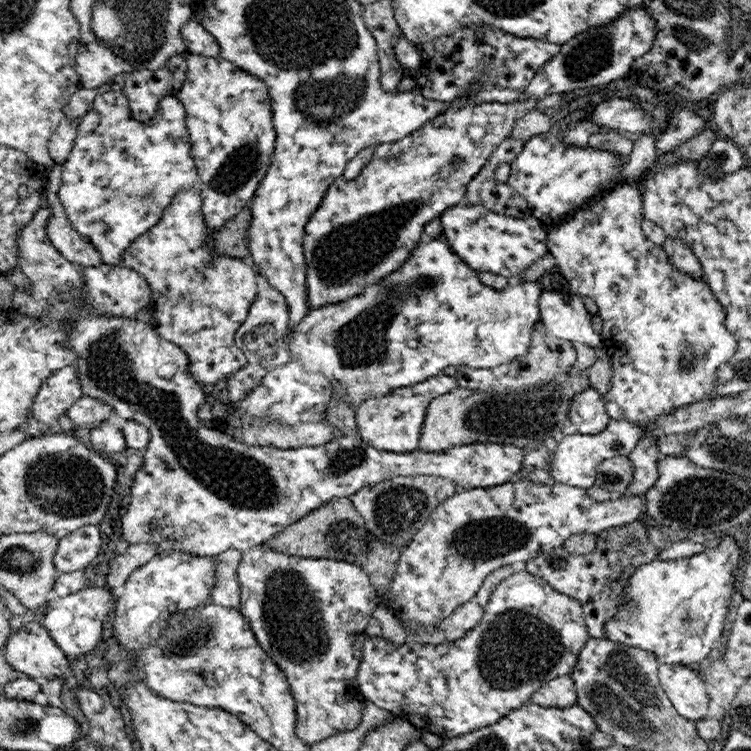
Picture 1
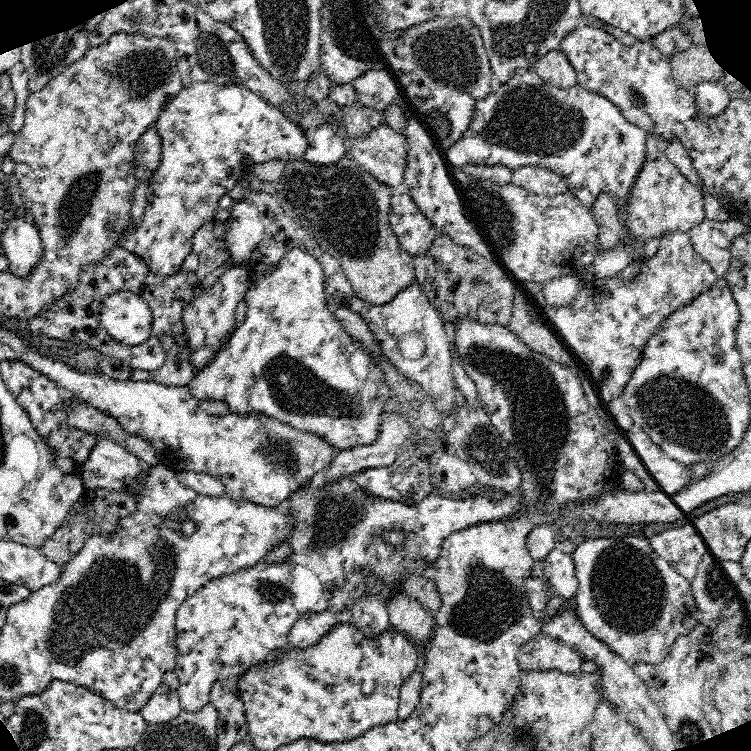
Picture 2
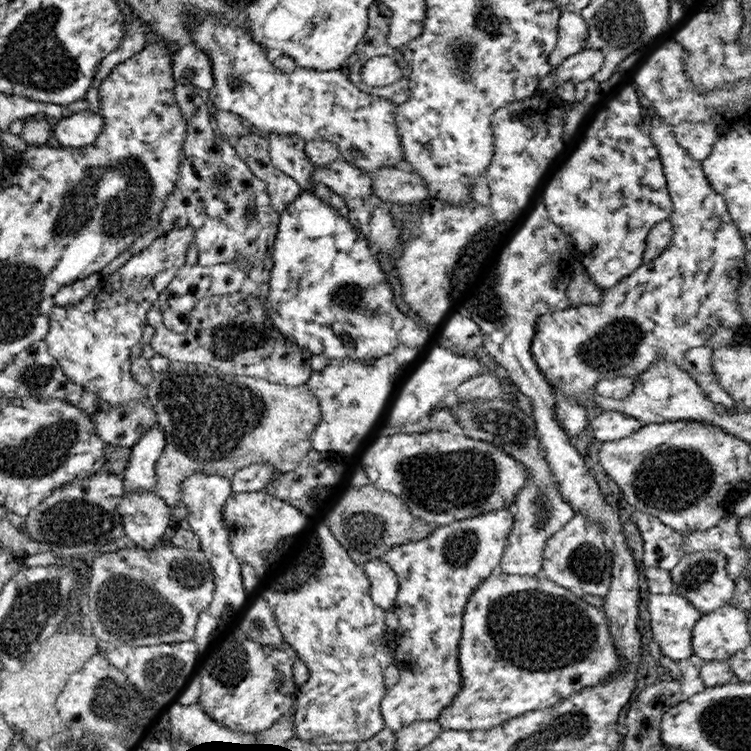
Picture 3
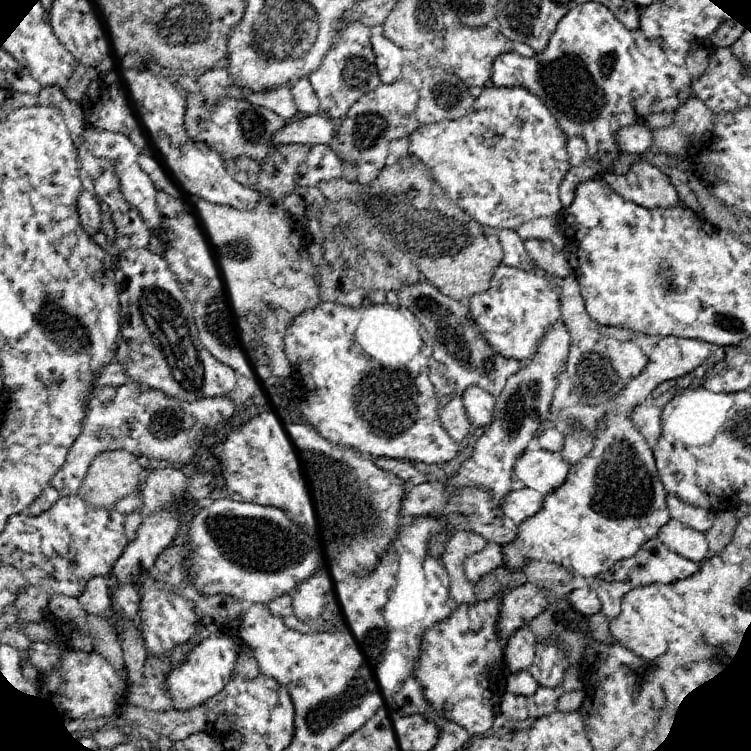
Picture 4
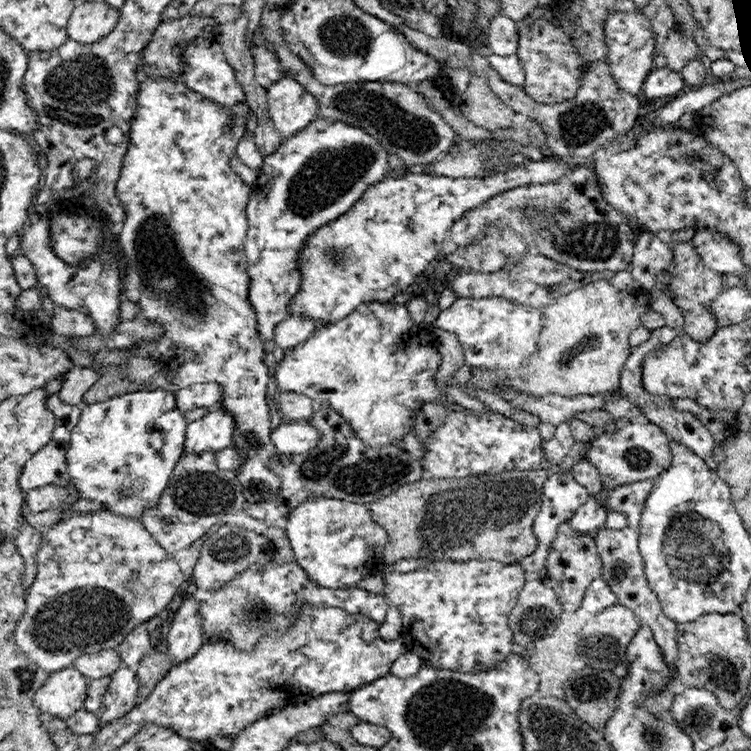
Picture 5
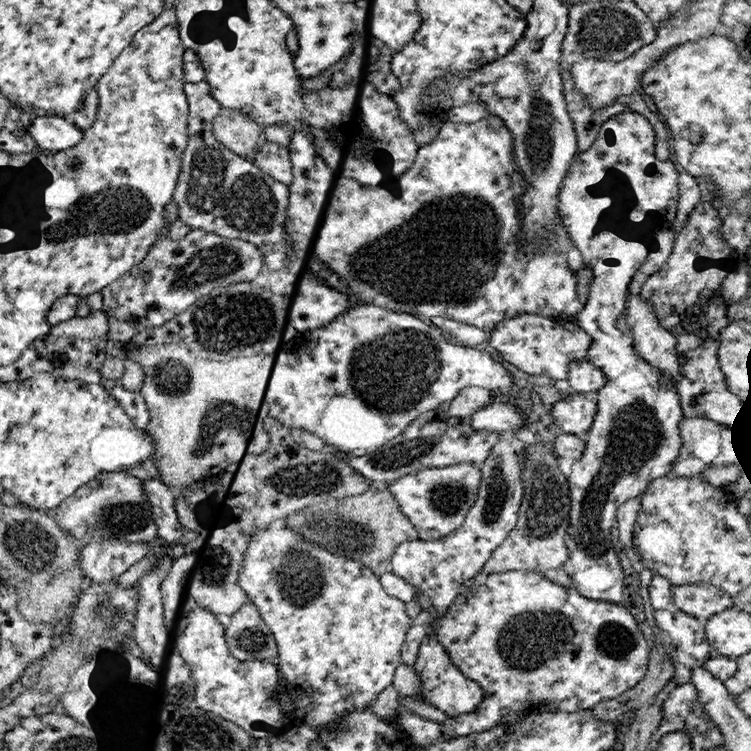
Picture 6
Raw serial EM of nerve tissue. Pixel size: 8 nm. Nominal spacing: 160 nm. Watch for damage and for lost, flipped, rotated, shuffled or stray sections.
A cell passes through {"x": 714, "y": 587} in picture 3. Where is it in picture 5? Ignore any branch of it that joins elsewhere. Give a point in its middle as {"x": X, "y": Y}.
{"x": 105, "y": 664}

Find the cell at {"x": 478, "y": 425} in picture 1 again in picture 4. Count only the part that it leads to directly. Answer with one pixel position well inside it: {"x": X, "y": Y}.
{"x": 251, "y": 259}

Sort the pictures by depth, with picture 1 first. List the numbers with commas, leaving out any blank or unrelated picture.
1, 2, 3, 6, 4, 5

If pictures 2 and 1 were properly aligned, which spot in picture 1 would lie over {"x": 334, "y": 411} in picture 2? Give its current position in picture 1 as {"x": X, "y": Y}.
{"x": 364, "y": 314}

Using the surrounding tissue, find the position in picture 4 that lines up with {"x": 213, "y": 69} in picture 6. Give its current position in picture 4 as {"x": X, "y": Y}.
{"x": 58, "y": 512}

